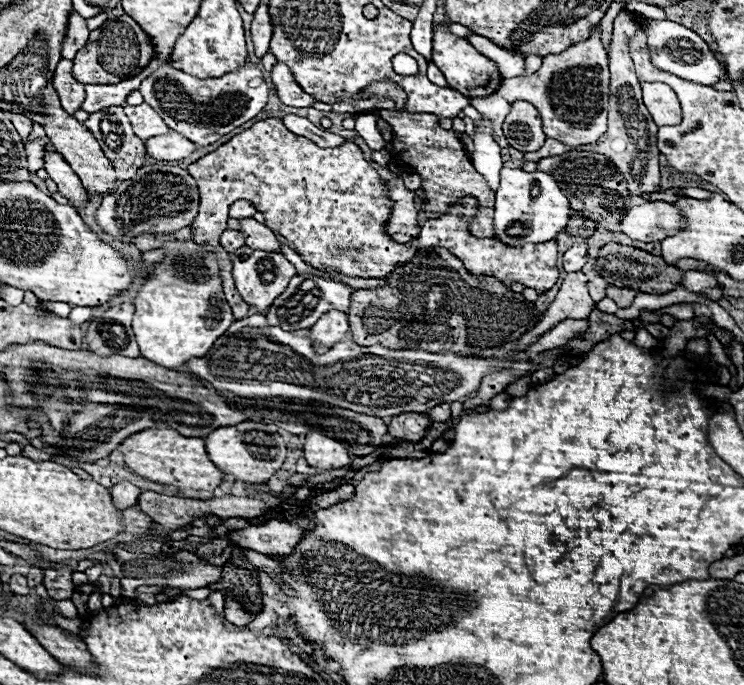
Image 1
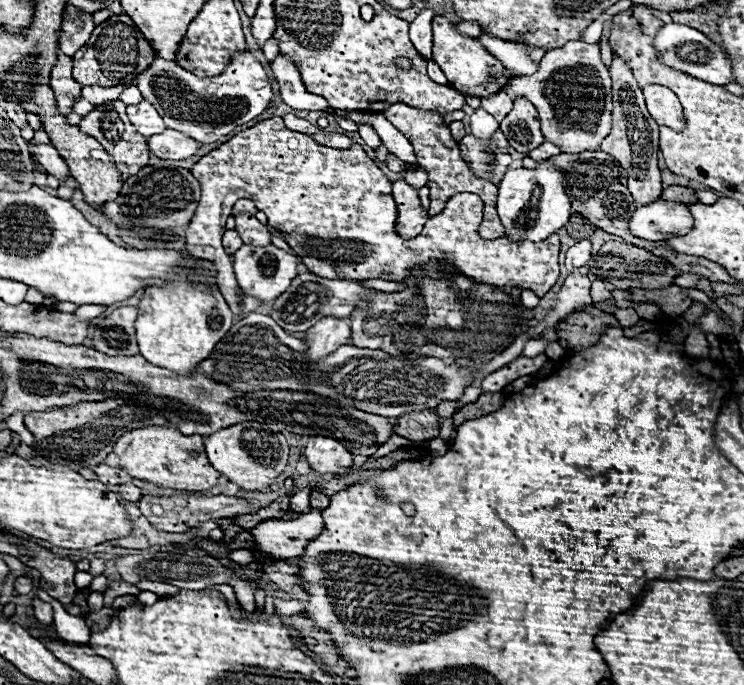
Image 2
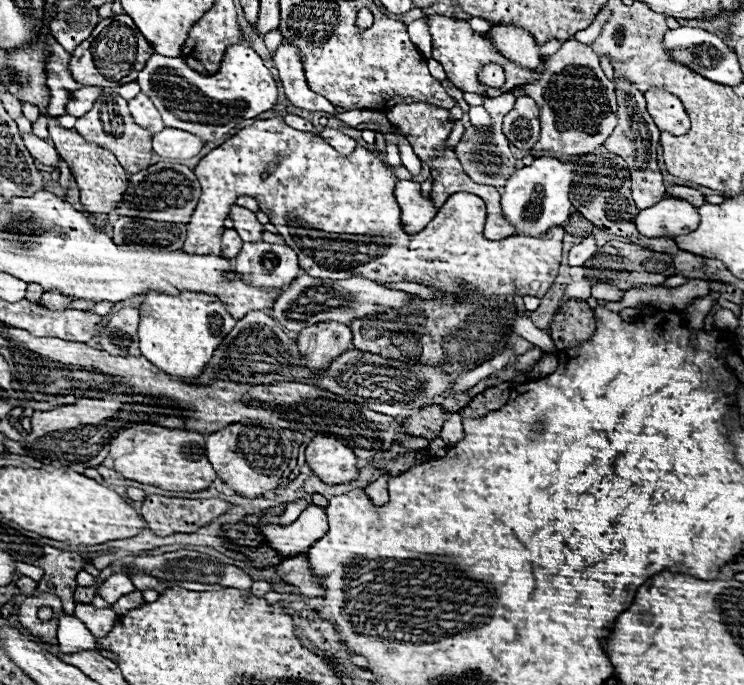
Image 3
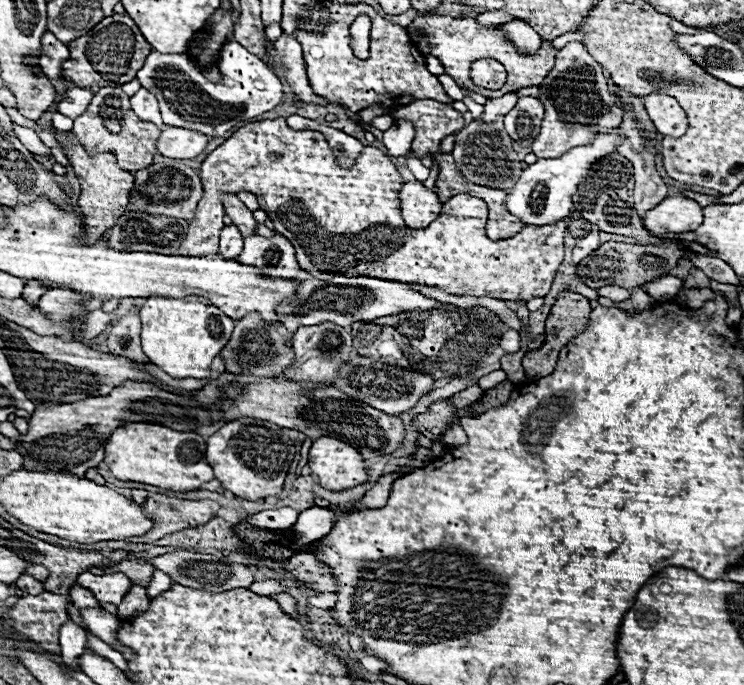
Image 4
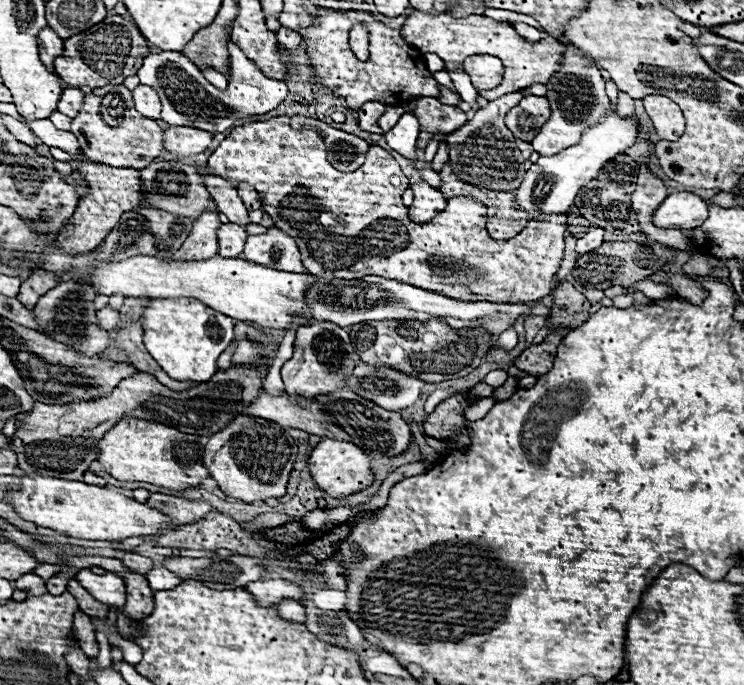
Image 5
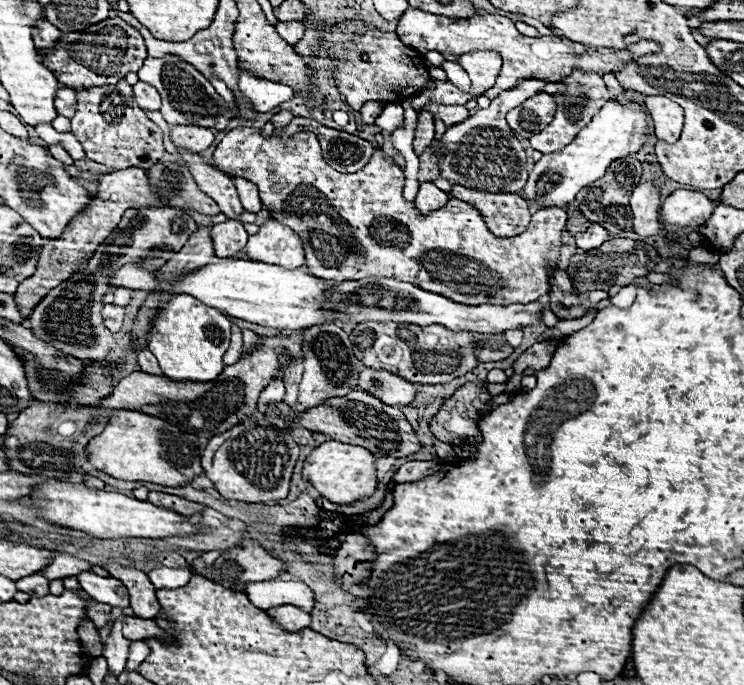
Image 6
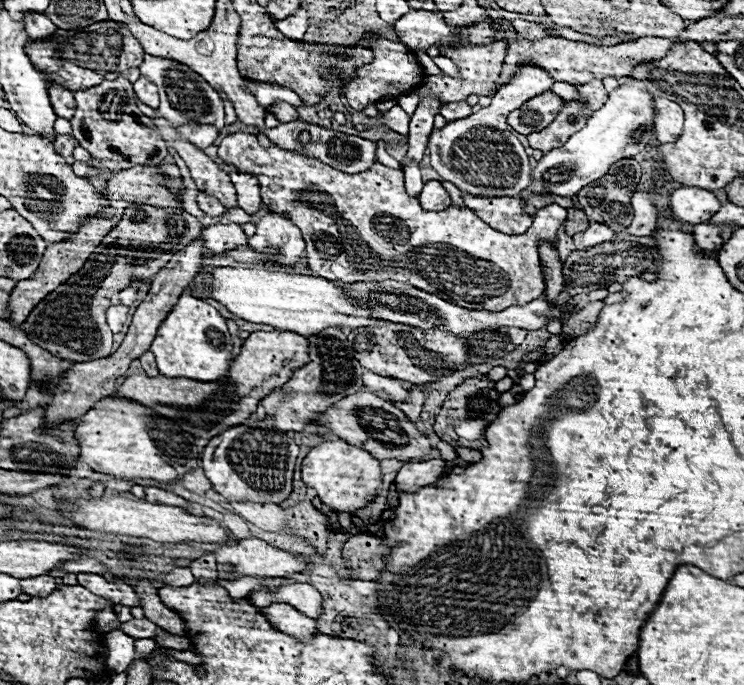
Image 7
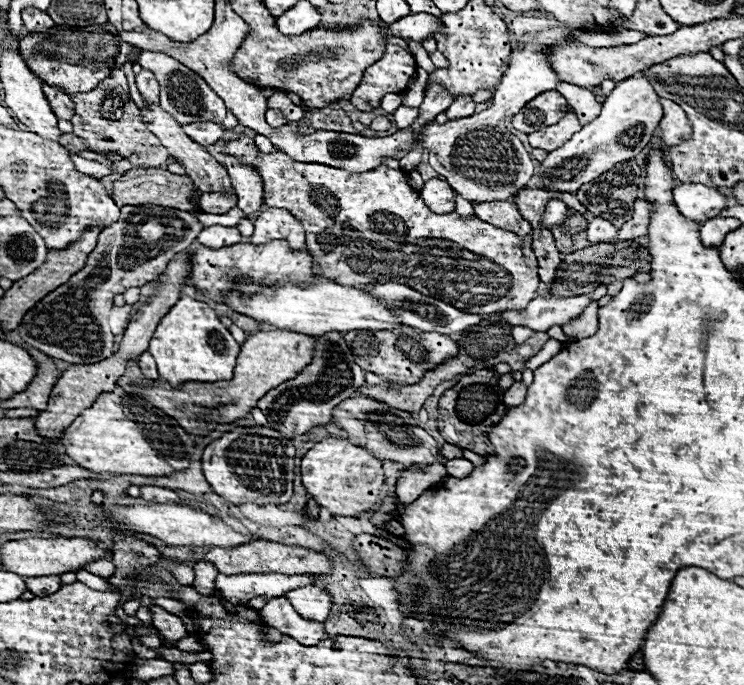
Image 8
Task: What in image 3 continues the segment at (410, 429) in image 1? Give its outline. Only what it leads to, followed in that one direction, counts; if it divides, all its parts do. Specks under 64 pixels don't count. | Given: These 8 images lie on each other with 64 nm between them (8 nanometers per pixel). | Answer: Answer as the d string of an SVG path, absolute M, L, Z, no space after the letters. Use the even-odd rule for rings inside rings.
M430 404L430 406L422 408L418 414L408 416L406 422L402 424L402 430L412 436L422 436L422 438L434 440L440 434L446 418L448 418L448 414L440 404Z

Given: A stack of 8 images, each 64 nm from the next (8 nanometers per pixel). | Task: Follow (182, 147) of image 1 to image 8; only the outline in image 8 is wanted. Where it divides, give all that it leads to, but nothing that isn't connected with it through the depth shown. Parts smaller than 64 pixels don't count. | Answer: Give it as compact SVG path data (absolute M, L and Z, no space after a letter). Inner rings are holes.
M198 122L198 124L184 124L184 132L198 144L208 146L216 144L224 136L224 126L216 122Z

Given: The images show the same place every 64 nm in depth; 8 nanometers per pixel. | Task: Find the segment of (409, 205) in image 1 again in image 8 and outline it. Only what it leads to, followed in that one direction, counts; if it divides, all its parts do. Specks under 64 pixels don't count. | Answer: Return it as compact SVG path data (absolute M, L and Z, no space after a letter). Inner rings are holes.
M432 178L428 182L424 182L422 190L420 190L426 206L436 212L436 214L450 214L456 208L454 202L454 190L448 186L448 182Z

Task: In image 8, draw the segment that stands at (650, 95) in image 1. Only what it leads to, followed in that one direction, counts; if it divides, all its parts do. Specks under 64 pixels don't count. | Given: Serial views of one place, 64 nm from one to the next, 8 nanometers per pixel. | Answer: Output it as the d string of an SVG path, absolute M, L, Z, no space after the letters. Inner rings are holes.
M660 98L662 108L664 108L664 116L660 120L660 138L666 146L676 146L684 140L688 140L692 136L692 130L688 126L688 118L686 112L676 104L670 102L666 98Z

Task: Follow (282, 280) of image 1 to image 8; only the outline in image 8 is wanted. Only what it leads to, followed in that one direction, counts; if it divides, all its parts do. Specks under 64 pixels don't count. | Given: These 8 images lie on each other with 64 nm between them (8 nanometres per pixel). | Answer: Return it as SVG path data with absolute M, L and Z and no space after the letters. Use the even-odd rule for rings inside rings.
M266 208L254 222L254 234L250 242L264 244L272 240L286 240L292 250L304 248L304 226L290 214L280 208Z

